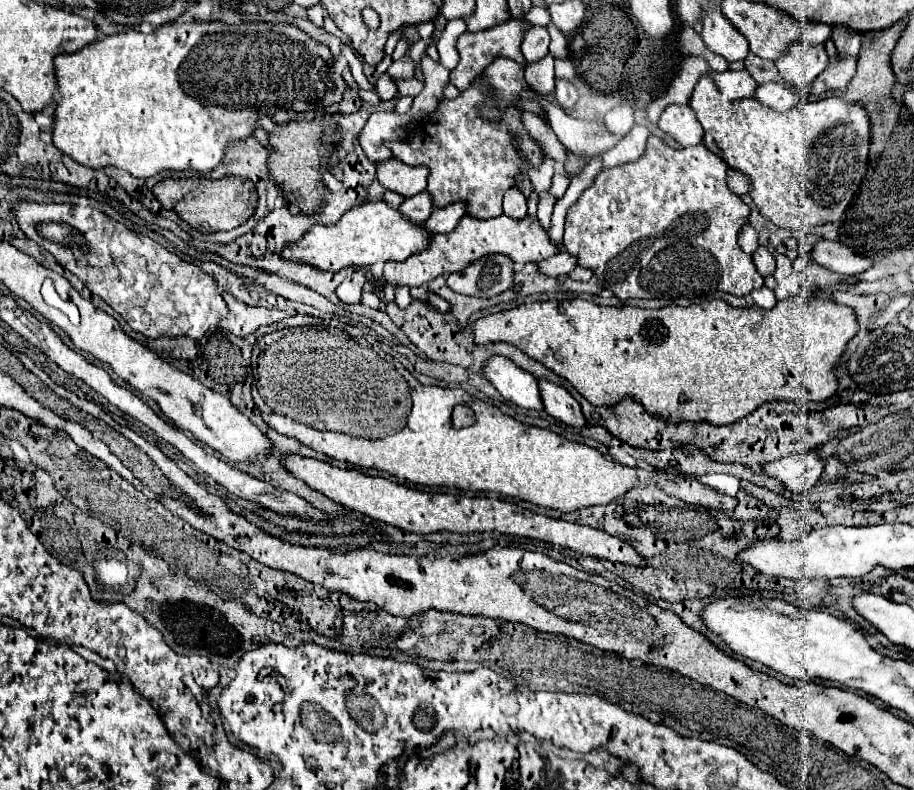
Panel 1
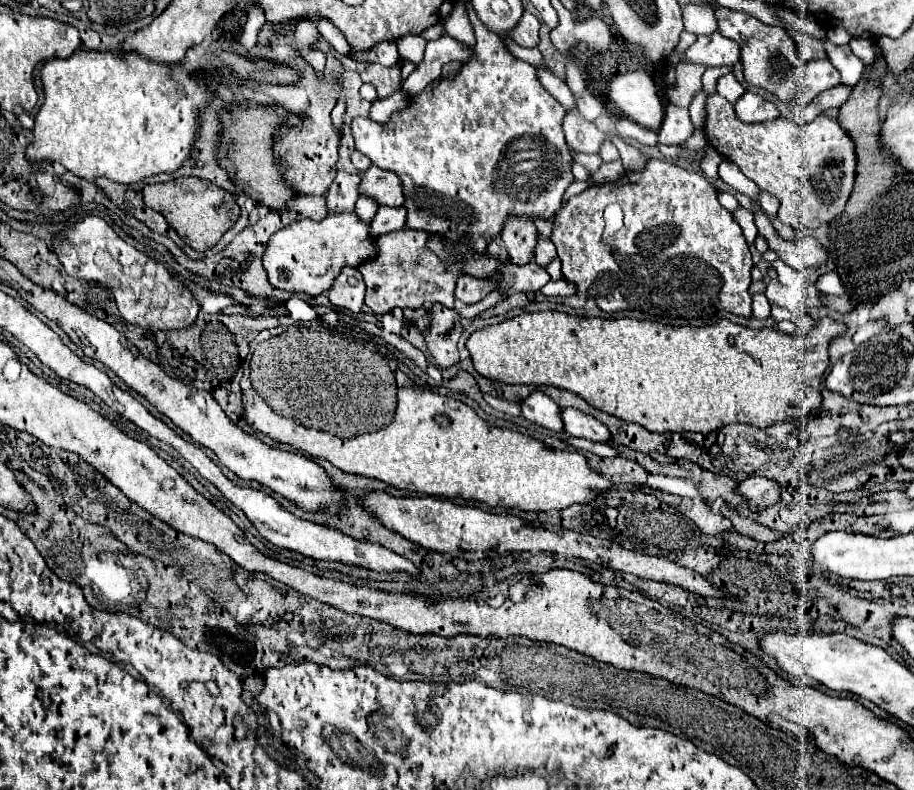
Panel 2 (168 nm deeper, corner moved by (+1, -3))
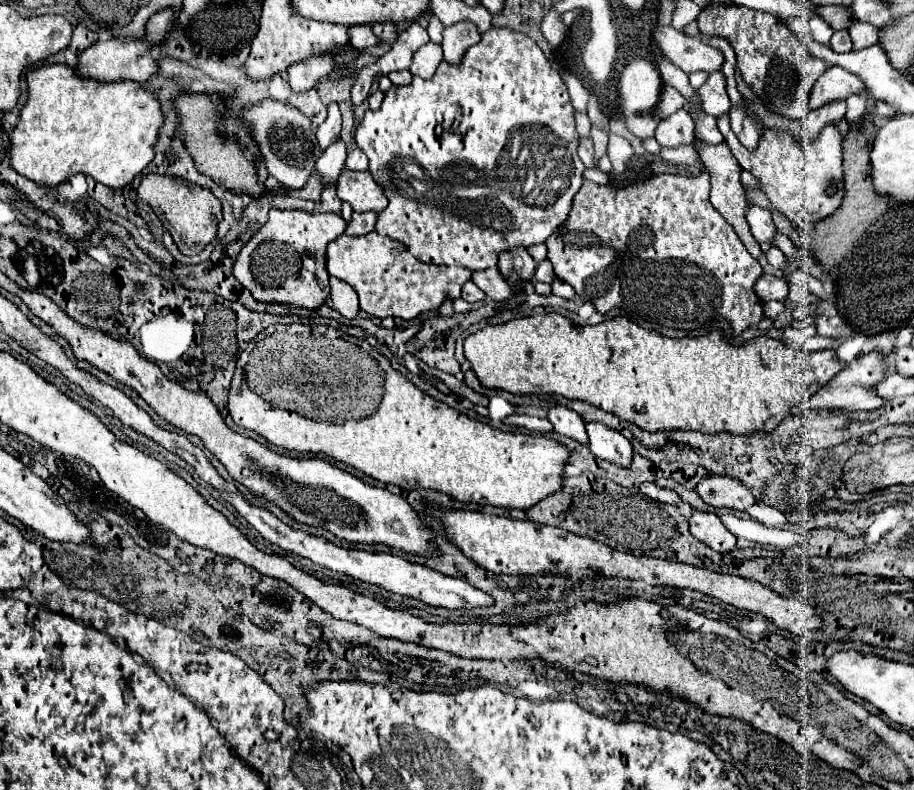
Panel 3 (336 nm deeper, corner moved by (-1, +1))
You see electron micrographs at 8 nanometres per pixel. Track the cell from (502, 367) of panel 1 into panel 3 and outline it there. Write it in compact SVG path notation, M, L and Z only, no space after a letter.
M556 405L548 409L548 421L554 425L554 431L558 435L566 435L582 445L588 445L588 435L586 435L586 427L582 425L582 417L576 415L576 411Z

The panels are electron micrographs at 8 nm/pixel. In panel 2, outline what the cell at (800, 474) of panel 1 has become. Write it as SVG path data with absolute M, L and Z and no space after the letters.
M752 475L740 483L740 493L750 499L752 507L758 507L758 505L768 507L768 505L774 505L780 501L782 485L776 479Z

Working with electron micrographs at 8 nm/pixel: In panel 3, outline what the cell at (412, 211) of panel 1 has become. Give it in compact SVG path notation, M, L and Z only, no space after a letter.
M354 213L344 233L350 237L360 237L360 235L370 233L374 225L376 225L376 213Z

